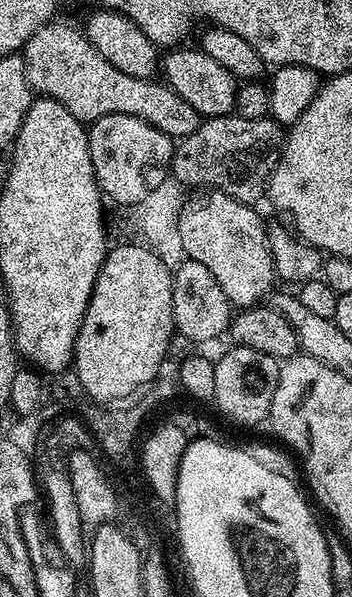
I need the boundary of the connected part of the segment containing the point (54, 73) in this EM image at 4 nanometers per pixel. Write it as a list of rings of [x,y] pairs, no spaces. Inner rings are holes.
[[[53,19],[38,27],[38,31],[34,31],[34,35],[30,35],[24,44],[24,74],[33,94],[62,103],[62,107],[66,107],[74,119],[85,123],[97,121],[106,115],[134,115],[134,119],[142,119],[158,127],[158,131],[173,139],[183,139],[198,131],[201,115],[190,107],[190,103],[186,103],[186,99],[182,99],[182,95],[159,80],[134,79],[134,75],[118,71],[118,67],[106,63],[106,59],[94,51],[77,26],[75,29],[60,20]]]

